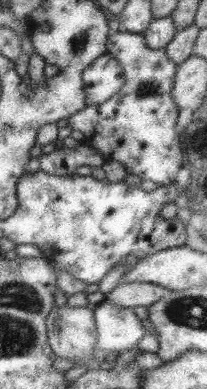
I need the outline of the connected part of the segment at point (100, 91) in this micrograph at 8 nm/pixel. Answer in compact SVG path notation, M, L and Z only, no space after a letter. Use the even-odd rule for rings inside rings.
M108 53L96 58L81 75L86 106L101 105L123 85L121 66Z

